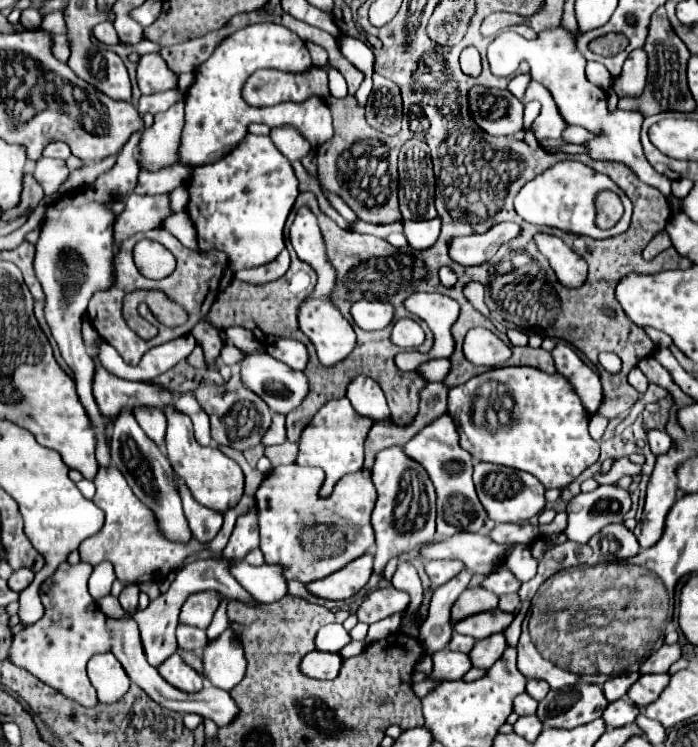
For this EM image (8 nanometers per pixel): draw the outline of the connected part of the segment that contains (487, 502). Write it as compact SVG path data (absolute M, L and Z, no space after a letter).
M475 463L473 483L481 505L495 523L517 523L521 519L531 519L537 513L541 513L541 509L545 507L545 497L543 497L545 487L525 471L517 471L493 463Z

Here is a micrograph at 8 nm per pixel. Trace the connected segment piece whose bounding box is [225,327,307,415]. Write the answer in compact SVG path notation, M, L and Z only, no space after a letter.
M231 327L231 329L225 329L225 333L227 333L227 341L245 355L243 361L239 361L239 367L241 367L239 373L241 373L243 385L247 385L247 389L253 389L253 393L259 393L259 397L263 397L263 401L269 405L271 411L287 415L291 409L295 409L303 401L307 393L307 379L301 371L293 371L281 361L275 361L267 351L261 349L259 341L249 329Z

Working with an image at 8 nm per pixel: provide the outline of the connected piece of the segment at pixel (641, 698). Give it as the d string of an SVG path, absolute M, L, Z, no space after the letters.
M661 673L661 675L641 675L639 681L635 681L635 685L631 685L627 697L639 707L645 709L649 703L653 703L659 693L667 687L669 683L669 675Z

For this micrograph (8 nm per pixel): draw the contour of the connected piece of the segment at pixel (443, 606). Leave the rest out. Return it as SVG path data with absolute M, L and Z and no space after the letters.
M463 569L459 577L453 577L451 581L435 589L431 603L429 603L429 615L419 631L421 633L419 639L423 639L423 647L427 655L443 649L449 643L451 633L453 633L453 627L449 621L449 609L453 601L465 591L465 587L469 585L469 579L471 579L471 573Z

